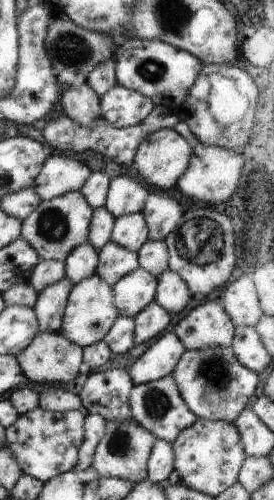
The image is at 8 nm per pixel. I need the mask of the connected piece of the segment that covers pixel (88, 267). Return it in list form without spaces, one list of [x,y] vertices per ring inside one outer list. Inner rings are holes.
[[[89,241],[84,242],[83,245],[73,251],[71,256],[66,258],[66,277],[72,279],[74,285],[87,281],[96,273],[99,262],[99,251],[96,247],[91,246]]]

